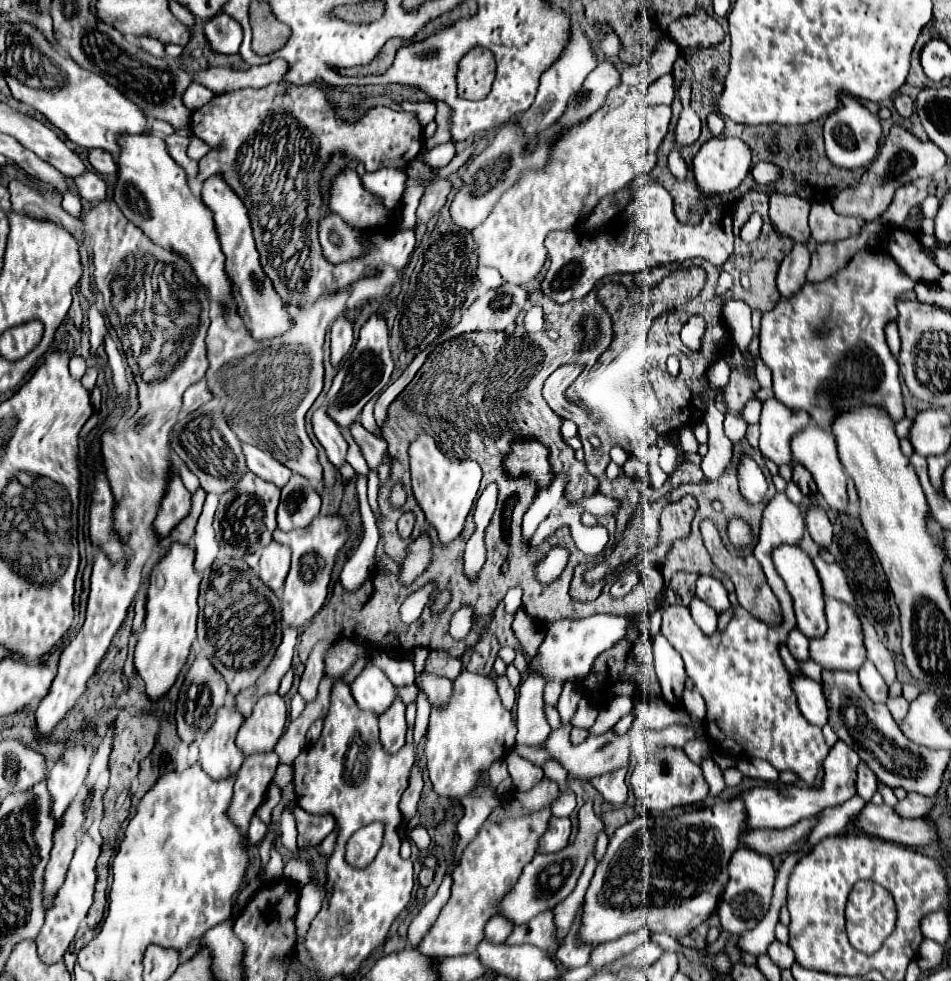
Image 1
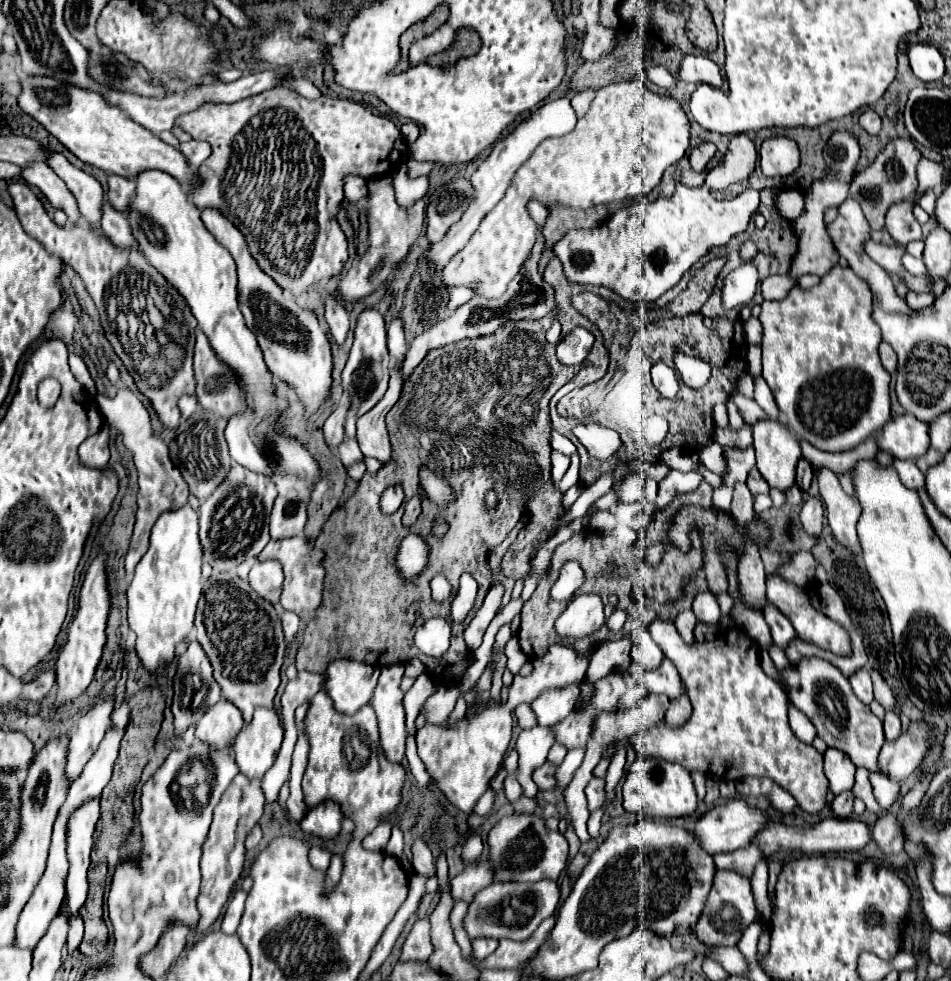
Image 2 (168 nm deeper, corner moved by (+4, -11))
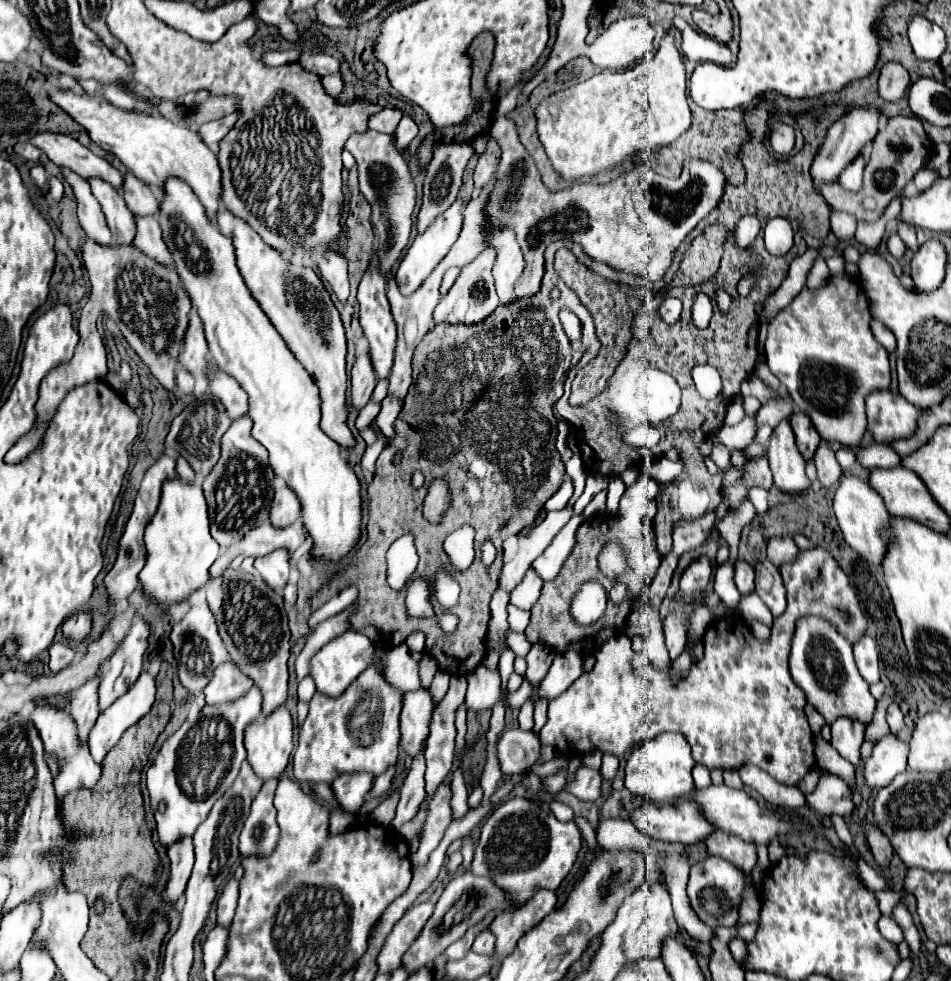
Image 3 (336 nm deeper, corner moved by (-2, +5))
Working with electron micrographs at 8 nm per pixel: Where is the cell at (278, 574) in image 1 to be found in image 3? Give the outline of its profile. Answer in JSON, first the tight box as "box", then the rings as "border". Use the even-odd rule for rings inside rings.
{"box":[254,548,290,592],"border":[[[278,548],[266,556],[256,558],[254,568],[260,572],[262,580],[276,592],[282,592],[282,588],[288,582],[288,574],[290,574],[290,562],[288,562],[288,550]],[[282,570],[286,574],[282,574]]]}

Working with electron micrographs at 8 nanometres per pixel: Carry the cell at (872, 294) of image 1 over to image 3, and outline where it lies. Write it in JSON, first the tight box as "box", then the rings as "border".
{"box":[766,272,890,446],"border":[[[842,272],[816,290],[804,286],[768,324],[766,364],[788,390],[798,412],[810,416],[824,442],[858,446],[866,432],[866,396],[890,388],[888,352],[874,338],[870,320],[860,282]]]}

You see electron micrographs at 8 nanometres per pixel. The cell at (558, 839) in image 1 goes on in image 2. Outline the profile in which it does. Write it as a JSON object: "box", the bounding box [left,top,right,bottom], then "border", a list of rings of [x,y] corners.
{"box":[488,814,568,882],"border":[[[510,814],[502,818],[488,832],[488,860],[492,864],[494,882],[540,882],[540,880],[558,880],[560,872],[568,860],[568,842],[560,832],[546,828],[546,822],[538,814]]]}

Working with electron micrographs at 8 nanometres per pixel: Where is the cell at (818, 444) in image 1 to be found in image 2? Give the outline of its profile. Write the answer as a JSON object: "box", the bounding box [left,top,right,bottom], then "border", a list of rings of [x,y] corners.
{"box":[818,468,862,554],"border":[[[820,468],[818,484],[822,502],[826,504],[826,518],[832,528],[834,540],[838,540],[852,554],[860,554],[862,548],[856,536],[856,522],[860,518],[862,506],[858,498],[848,496],[840,486],[838,476],[828,468]]]}

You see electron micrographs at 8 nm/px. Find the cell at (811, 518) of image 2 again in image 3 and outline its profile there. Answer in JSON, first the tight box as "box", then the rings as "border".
{"box":[814,442,842,488],"border":[[[826,442],[820,444],[820,448],[818,448],[816,456],[814,456],[814,464],[816,464],[816,470],[818,470],[818,480],[820,480],[820,484],[824,488],[830,488],[840,480],[842,468],[836,462],[834,452],[826,446]]]}

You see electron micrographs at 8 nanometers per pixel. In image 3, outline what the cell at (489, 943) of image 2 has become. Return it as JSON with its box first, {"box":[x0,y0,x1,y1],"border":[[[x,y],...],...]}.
{"box":[472,928,496,954],"border":[[[486,928],[476,936],[476,940],[472,944],[472,950],[478,952],[478,954],[494,954],[494,942],[496,942],[494,934],[490,932],[490,928]]]}

